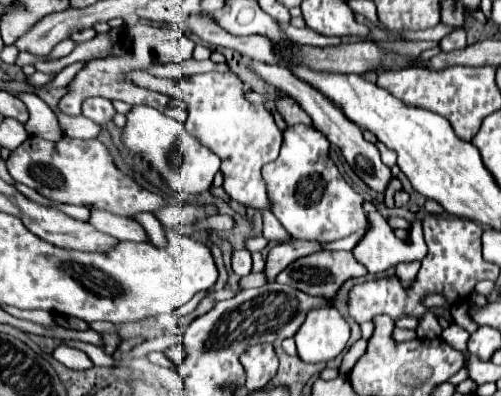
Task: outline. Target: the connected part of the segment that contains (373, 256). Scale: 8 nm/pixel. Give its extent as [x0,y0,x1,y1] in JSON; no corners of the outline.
[355,211,425,273]

